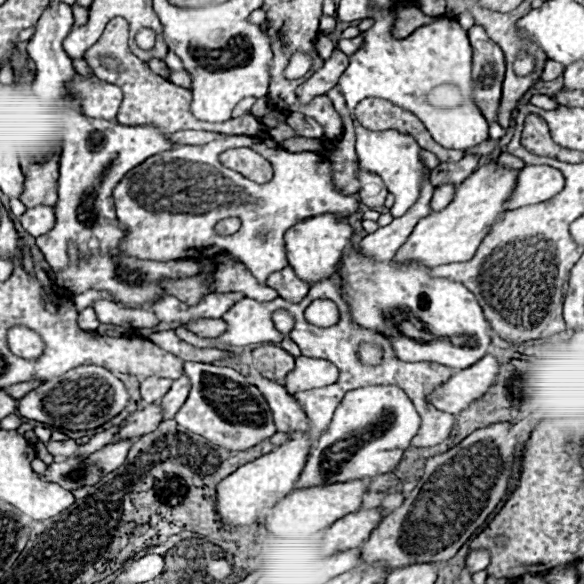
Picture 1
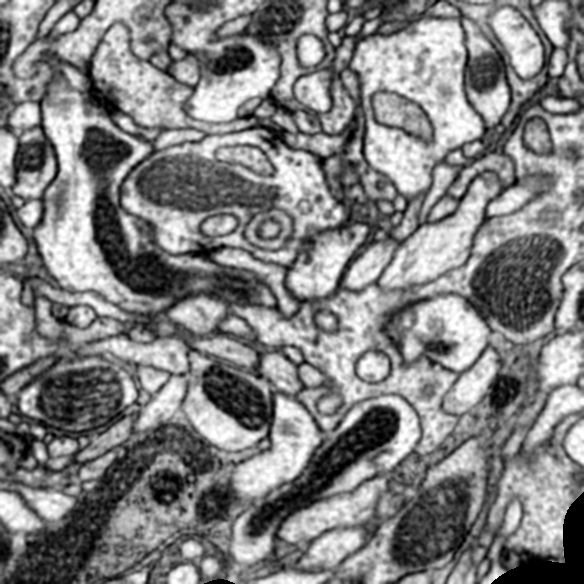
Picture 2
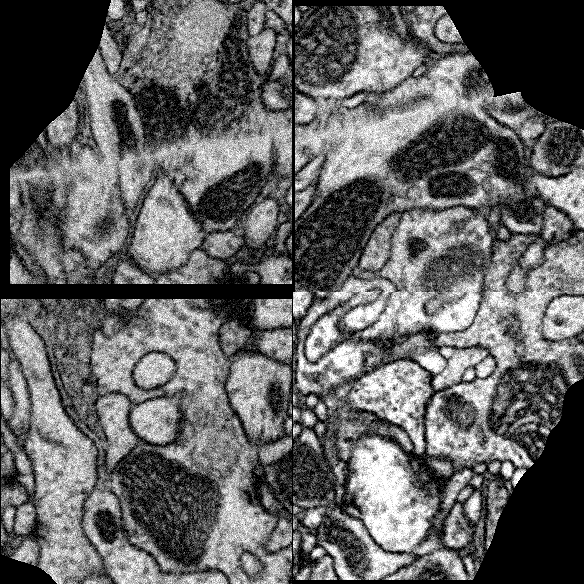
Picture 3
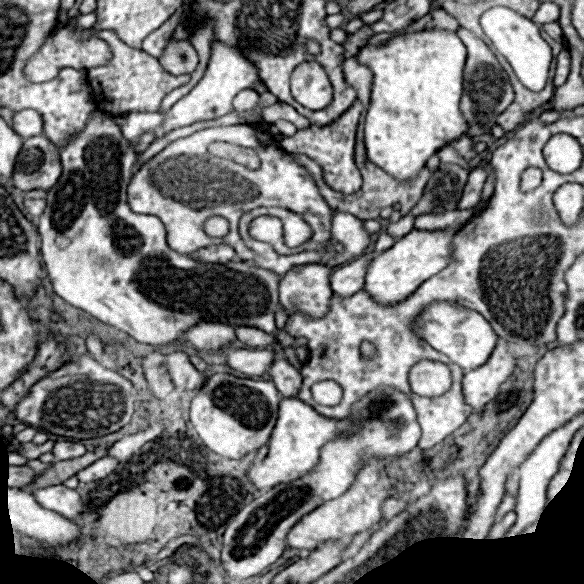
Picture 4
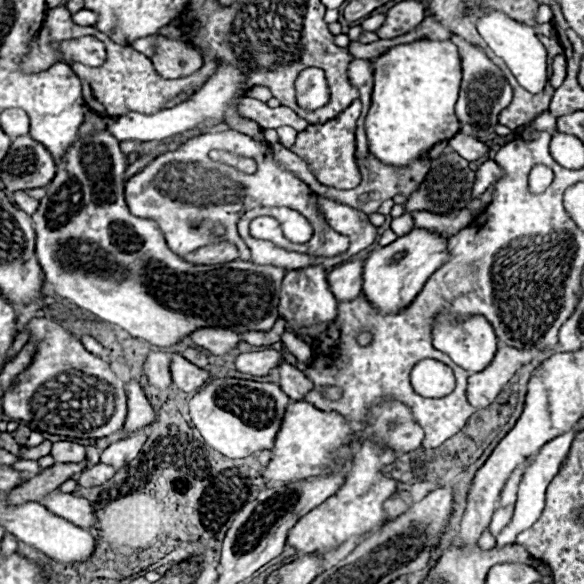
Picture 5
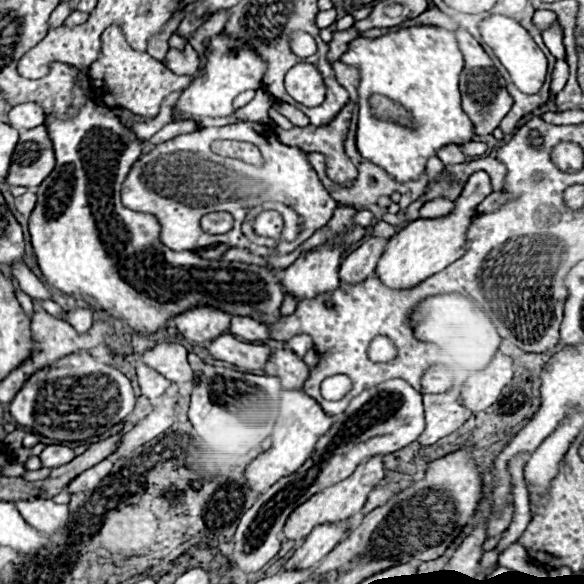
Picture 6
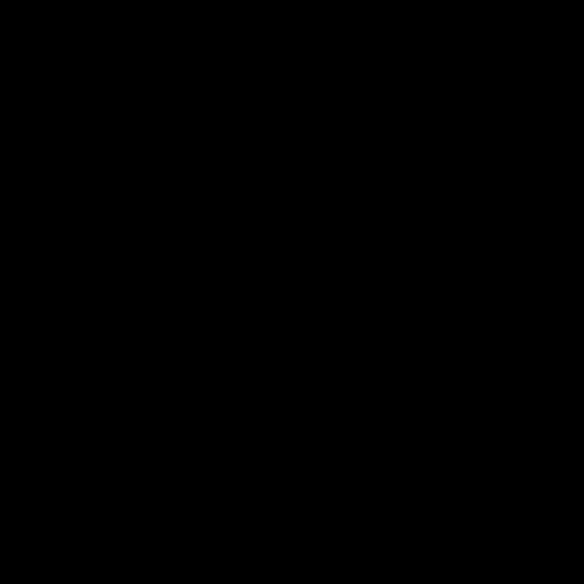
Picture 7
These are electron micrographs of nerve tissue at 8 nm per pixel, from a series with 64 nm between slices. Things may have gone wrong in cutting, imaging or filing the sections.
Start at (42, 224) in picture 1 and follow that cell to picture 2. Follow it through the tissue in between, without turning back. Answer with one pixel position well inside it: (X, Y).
(32, 214)

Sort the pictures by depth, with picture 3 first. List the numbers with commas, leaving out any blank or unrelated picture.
3, 5, 4, 6, 2, 1

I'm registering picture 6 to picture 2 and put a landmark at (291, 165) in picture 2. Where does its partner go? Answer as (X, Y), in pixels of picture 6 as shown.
(285, 159)

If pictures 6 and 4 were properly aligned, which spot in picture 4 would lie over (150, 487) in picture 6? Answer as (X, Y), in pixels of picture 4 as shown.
(150, 479)

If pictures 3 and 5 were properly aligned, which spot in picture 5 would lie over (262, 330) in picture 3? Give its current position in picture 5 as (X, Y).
(339, 309)

